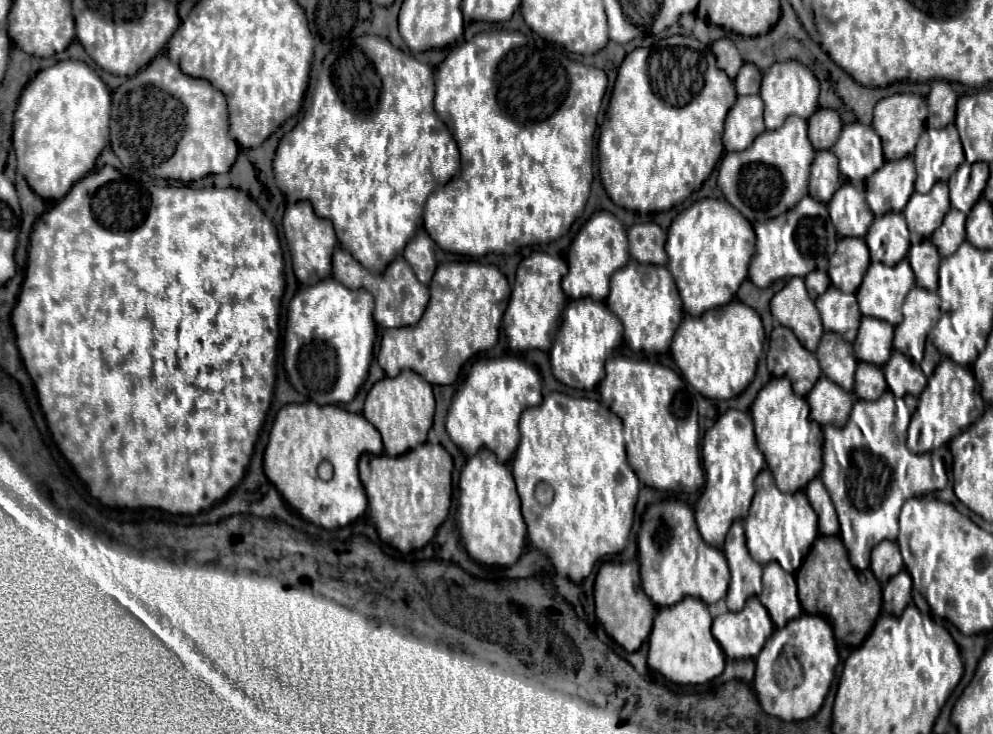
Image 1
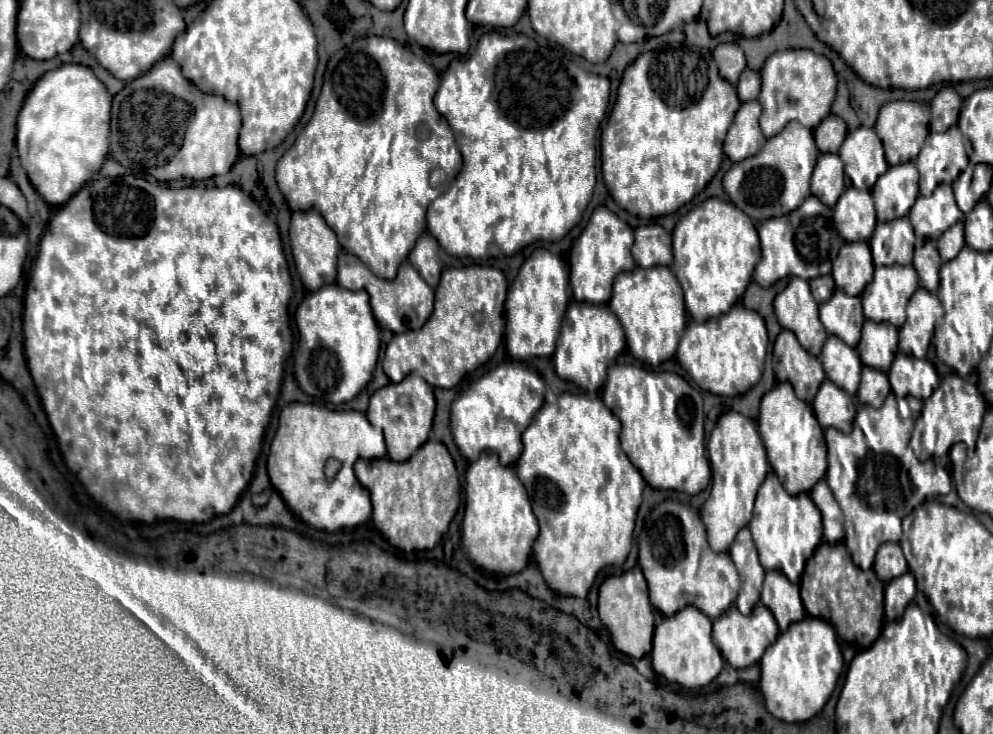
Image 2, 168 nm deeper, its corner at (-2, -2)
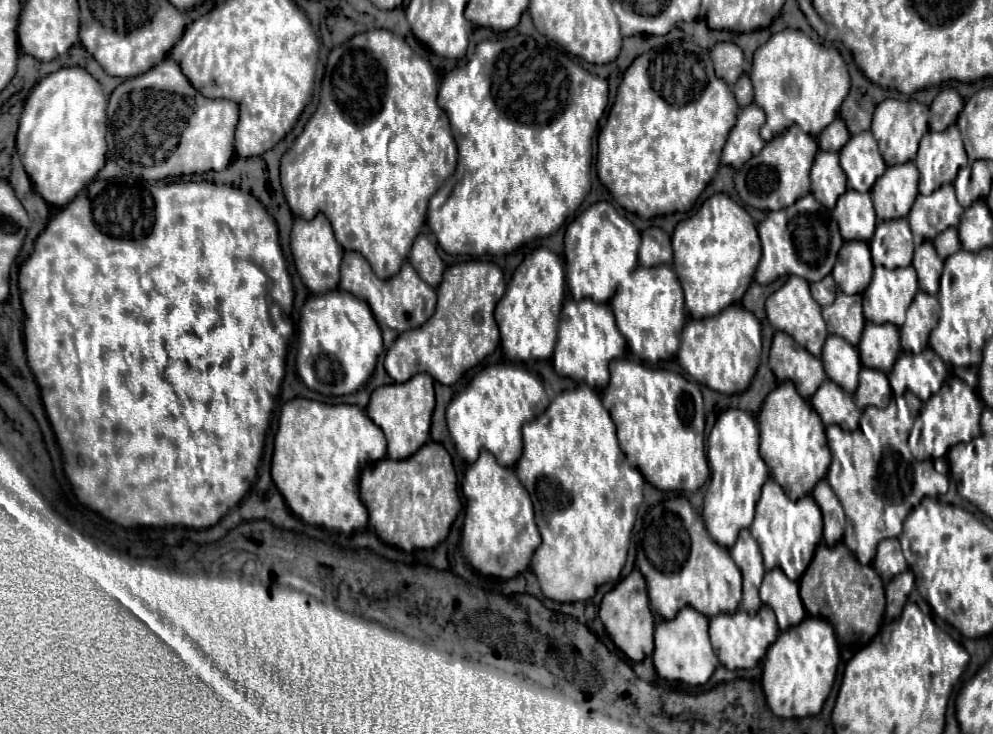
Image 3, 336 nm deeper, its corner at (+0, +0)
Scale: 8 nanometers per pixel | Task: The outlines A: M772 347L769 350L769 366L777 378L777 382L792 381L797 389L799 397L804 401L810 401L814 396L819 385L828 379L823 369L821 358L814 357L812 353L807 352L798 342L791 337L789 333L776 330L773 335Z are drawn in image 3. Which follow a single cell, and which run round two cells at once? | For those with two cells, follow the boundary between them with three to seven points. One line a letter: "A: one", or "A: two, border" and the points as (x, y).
A: one

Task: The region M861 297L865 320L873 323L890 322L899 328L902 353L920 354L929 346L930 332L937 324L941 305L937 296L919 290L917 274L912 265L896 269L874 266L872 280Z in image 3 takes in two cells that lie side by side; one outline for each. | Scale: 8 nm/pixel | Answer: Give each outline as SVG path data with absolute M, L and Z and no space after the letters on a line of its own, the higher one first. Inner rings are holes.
M912 265L896 269L874 266L872 280L866 290L861 293L865 320L873 323L890 322L900 328L905 322L907 309L918 291L918 278Z
M919 290L906 312L906 319L899 328L901 352L920 354L929 346L929 336L937 324L941 305L937 296Z

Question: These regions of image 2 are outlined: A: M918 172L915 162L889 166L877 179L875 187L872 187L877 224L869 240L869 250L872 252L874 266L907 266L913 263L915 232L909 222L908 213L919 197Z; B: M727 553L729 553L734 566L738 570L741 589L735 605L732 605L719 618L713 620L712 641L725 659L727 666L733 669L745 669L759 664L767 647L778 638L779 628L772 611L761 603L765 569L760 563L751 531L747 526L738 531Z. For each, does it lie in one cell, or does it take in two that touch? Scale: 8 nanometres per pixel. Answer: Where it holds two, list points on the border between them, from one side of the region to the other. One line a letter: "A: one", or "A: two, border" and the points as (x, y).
A: two, border (907, 216), (904, 215), (887, 221), (877, 222)
B: two, border (760, 602), (749, 614), (742, 614), (735, 605)

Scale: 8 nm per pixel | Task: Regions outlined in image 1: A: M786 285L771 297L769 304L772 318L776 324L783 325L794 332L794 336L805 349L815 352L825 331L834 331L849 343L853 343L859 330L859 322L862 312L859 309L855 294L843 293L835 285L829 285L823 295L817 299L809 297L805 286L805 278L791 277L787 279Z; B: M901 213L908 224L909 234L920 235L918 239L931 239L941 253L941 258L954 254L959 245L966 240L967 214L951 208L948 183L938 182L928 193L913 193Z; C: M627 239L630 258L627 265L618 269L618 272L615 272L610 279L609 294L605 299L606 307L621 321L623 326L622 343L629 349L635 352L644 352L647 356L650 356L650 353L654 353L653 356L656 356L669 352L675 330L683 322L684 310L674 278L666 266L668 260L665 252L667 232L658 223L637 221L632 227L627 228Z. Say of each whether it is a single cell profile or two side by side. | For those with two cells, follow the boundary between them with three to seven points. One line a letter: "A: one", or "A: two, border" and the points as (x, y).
A: two, border (815, 300), (814, 304), (818, 311), (821, 325), (825, 330)
B: two, border (950, 207), (941, 223), (930, 238)
C: two, border (630, 257), (640, 262), (665, 265)

